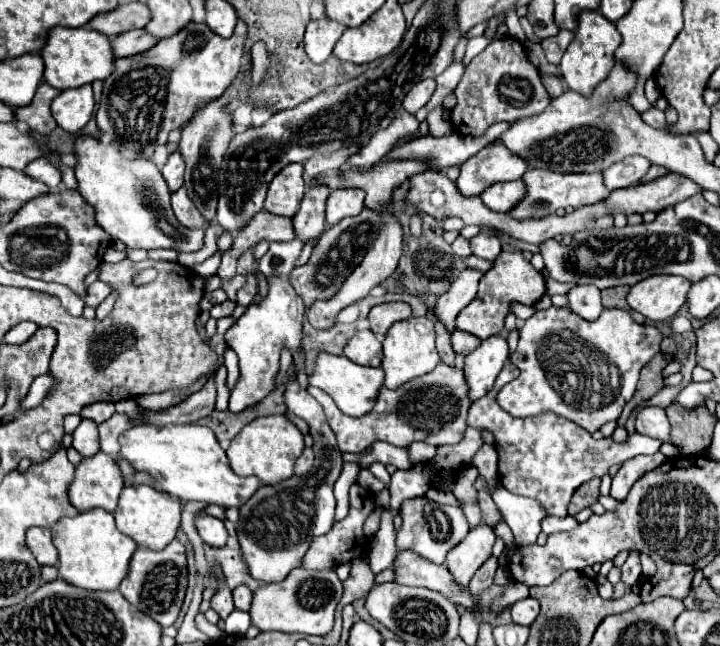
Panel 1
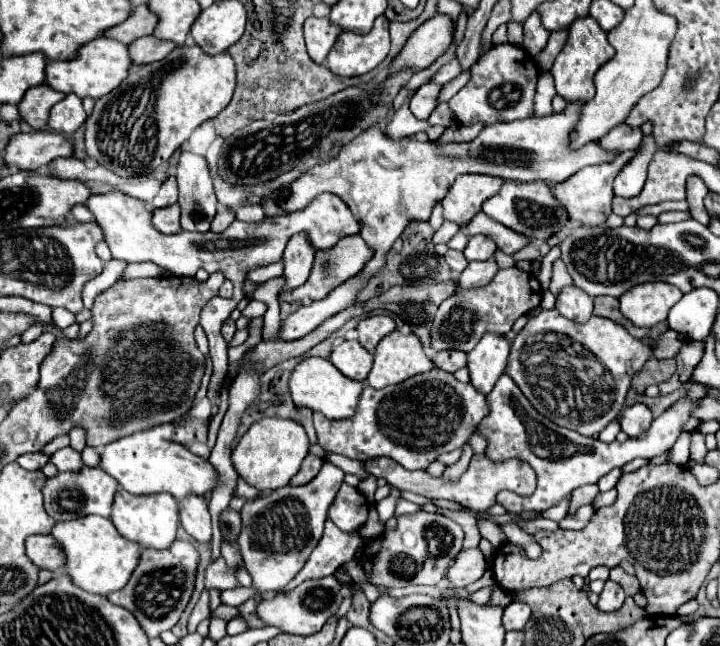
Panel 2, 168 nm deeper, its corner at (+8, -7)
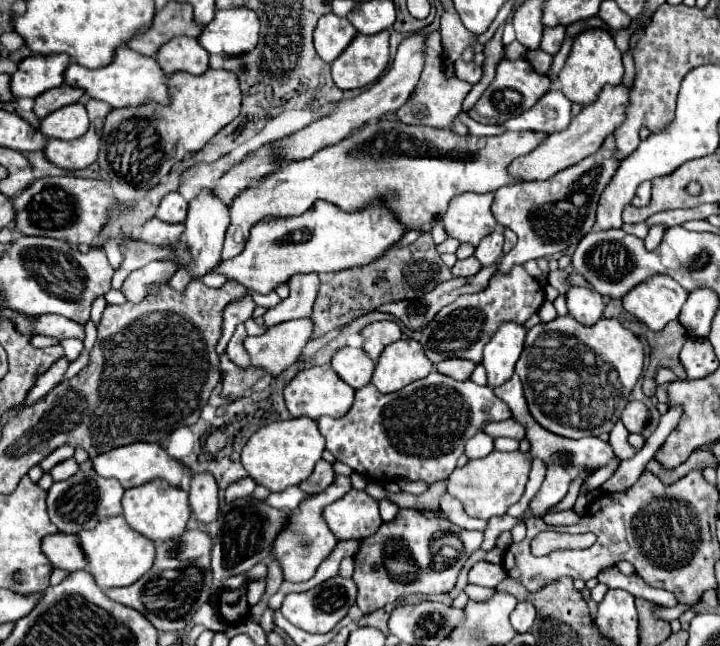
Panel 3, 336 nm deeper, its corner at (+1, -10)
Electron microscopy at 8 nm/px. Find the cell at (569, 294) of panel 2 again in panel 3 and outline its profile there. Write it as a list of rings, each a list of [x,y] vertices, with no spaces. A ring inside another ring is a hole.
[[[571,287],[567,291],[567,309],[581,325],[595,325],[603,317],[605,299],[589,287]]]

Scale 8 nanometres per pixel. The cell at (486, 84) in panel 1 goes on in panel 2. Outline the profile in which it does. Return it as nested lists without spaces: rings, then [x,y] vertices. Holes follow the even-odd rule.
[[[500,44],[492,46],[478,62],[472,66],[470,82],[448,100],[450,108],[456,114],[456,120],[464,126],[474,122],[496,124],[496,122],[512,122],[518,118],[532,116],[532,96],[536,92],[538,82],[538,66],[528,52],[520,46]]]

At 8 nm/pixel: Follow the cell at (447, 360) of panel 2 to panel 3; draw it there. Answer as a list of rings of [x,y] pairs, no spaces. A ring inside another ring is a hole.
[[[445,359],[443,363],[437,363],[437,371],[439,373],[449,375],[449,377],[459,379],[459,381],[469,379],[473,369],[475,369],[475,363],[471,363],[467,359]]]

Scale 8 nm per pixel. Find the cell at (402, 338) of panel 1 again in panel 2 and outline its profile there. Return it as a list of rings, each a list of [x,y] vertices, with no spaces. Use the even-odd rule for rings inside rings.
[[[394,330],[384,336],[374,350],[374,366],[368,374],[368,384],[380,390],[432,368],[434,364],[426,358],[418,336]]]

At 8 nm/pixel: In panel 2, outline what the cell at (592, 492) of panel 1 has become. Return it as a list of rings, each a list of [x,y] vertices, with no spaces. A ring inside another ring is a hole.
[[[580,486],[576,488],[576,492],[572,492],[572,502],[570,502],[570,512],[568,514],[574,514],[580,506],[584,504],[592,504],[594,496],[598,494],[598,486]]]

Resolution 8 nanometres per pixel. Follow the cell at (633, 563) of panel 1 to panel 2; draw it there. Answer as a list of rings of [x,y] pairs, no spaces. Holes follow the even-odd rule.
[[[608,580],[606,586],[604,586],[604,590],[602,590],[602,594],[600,594],[598,610],[602,610],[602,612],[614,612],[614,610],[622,608],[624,598],[626,598],[624,596],[624,590],[616,582]]]

